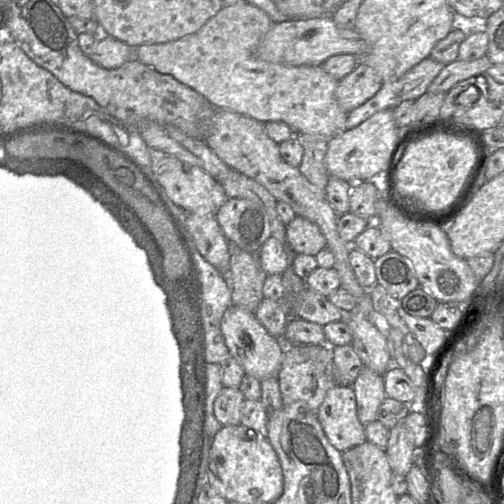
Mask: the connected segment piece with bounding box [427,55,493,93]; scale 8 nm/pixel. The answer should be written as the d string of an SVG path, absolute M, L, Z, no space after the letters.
M484 55L473 61L455 61L445 65L437 77L430 83L427 91L431 93L447 93L462 80L485 73L493 64Z

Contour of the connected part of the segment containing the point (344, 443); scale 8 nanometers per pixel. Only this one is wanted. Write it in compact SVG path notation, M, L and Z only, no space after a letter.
M333 385L326 392L325 398L316 412L325 435L338 451L345 452L367 440L365 426L358 419L356 396L352 386Z

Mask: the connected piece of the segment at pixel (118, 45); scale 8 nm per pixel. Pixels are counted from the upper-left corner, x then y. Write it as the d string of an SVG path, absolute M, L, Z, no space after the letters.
M108 37L98 39L89 58L105 69L117 69L132 60L134 56L135 48L118 39Z

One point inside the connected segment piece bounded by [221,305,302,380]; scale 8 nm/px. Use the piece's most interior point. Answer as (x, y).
(260, 354)

